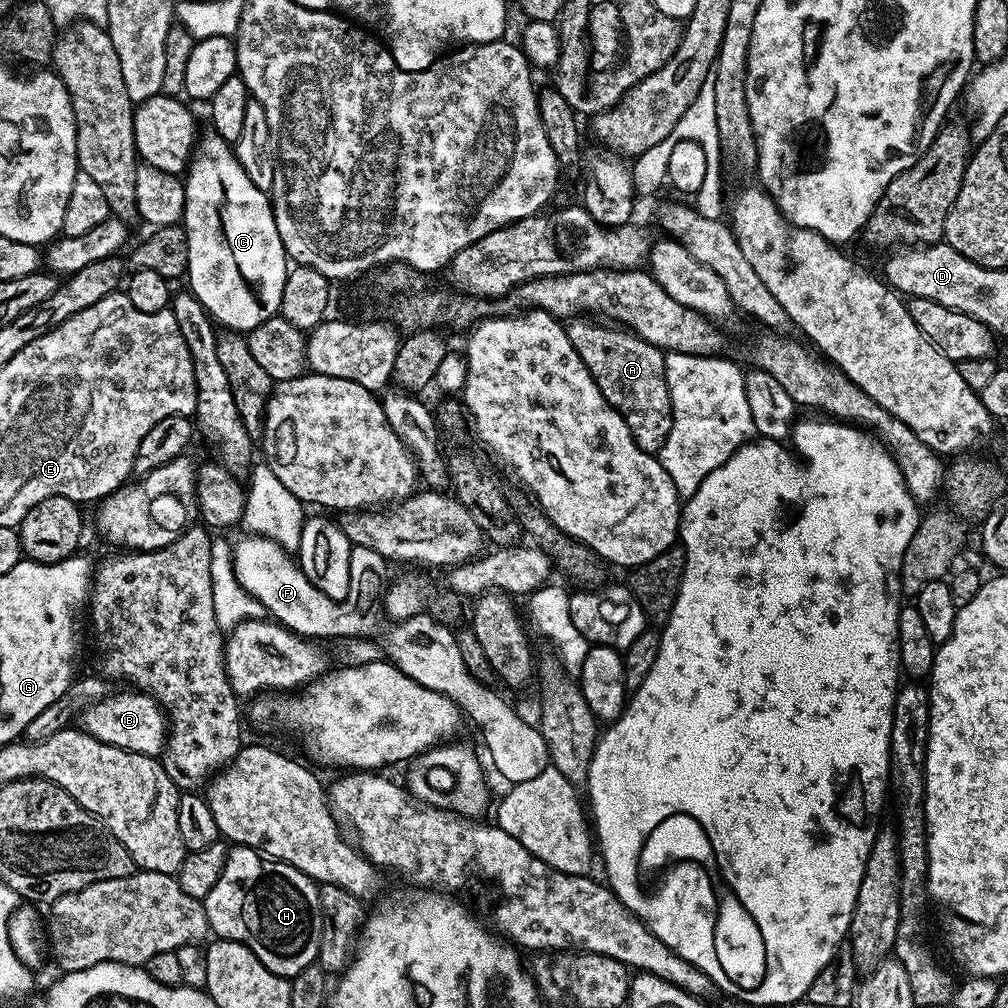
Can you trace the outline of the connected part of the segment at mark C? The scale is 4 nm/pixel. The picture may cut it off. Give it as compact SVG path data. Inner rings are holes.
M216 131L199 133L186 169L182 227L190 246L187 287L196 295L198 302L202 302L204 309L221 329L247 334L279 313L282 286L288 277L290 261L278 234L269 193L258 190L258 186L250 182L246 170L242 170L238 162L233 145L223 140Z

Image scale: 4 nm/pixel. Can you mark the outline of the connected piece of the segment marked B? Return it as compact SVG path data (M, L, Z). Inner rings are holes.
M139 690L131 691L111 694L105 700L84 708L83 731L98 738L98 742L106 742L110 746L118 746L122 750L130 750L143 756L159 757L168 743L169 717L153 696Z

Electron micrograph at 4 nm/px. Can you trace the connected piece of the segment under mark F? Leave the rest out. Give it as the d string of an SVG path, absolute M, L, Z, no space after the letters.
M241 535L240 541L232 544L232 561L238 582L258 602L275 623L296 632L305 638L324 642L324 632L348 632L348 616L352 608L336 608L338 600L330 598L300 568L293 553L287 552L265 536Z

